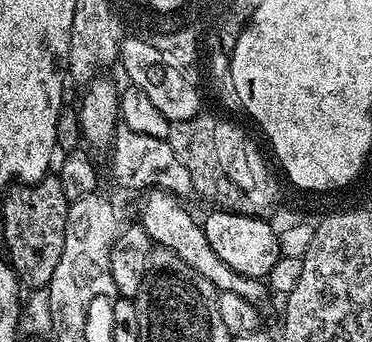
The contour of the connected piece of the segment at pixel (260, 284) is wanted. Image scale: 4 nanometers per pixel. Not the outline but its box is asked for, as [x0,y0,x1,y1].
[138,189,270,303]

